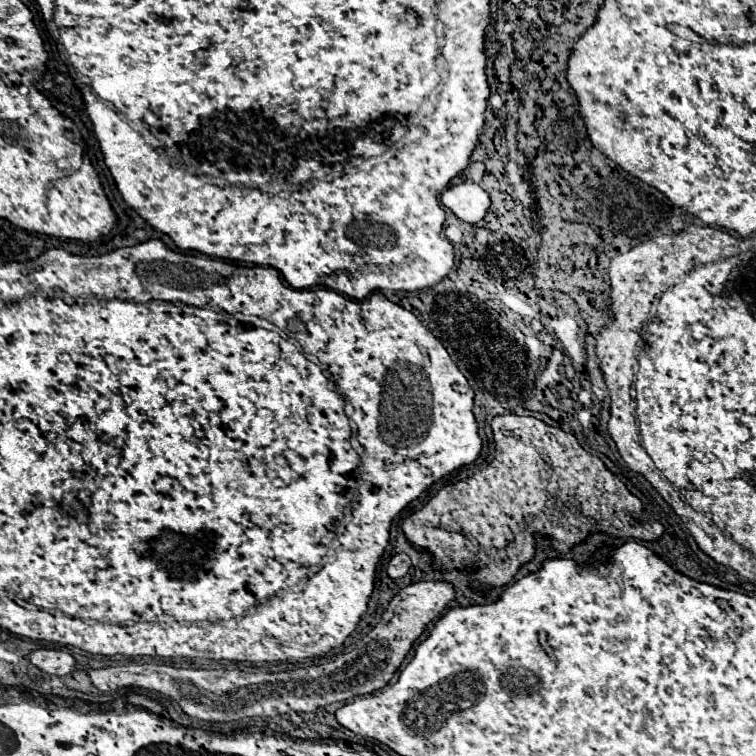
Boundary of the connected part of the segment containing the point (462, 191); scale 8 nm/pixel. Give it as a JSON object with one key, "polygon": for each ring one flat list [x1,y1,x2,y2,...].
{"polygon":[[474,182,450,186,442,192,440,202,452,210,462,222,476,224,484,218,490,208,490,196]]}

